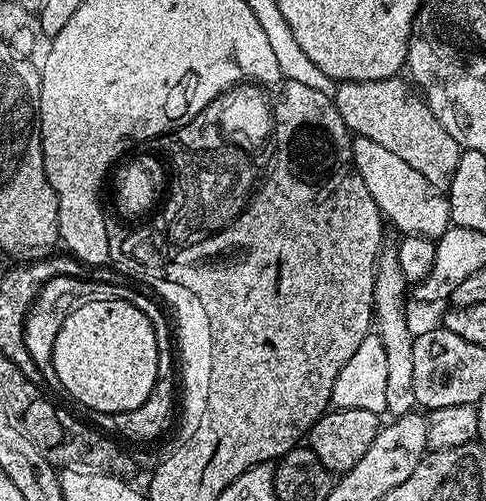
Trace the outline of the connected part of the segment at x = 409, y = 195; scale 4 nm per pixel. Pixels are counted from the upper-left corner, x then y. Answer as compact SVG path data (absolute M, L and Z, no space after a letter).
M355 136L350 142L350 150L354 156L354 166L364 179L364 187L368 187L368 195L376 203L383 218L399 229L402 235L424 235L440 238L452 224L450 218L450 199L443 190L432 187L420 171L416 171L409 163L404 163L393 151L388 151L380 143L372 143L372 139Z

